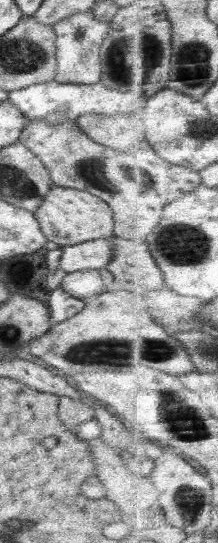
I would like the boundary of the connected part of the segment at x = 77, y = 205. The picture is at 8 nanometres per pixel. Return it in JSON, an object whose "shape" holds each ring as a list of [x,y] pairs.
{"shape":[[[52,185],[50,192],[44,196],[42,204],[38,206],[38,210],[35,210],[33,216],[38,220],[47,240],[55,242],[60,247],[100,238],[110,239],[115,235],[114,226],[117,224],[113,219],[110,205],[100,197],[60,185]]]}

